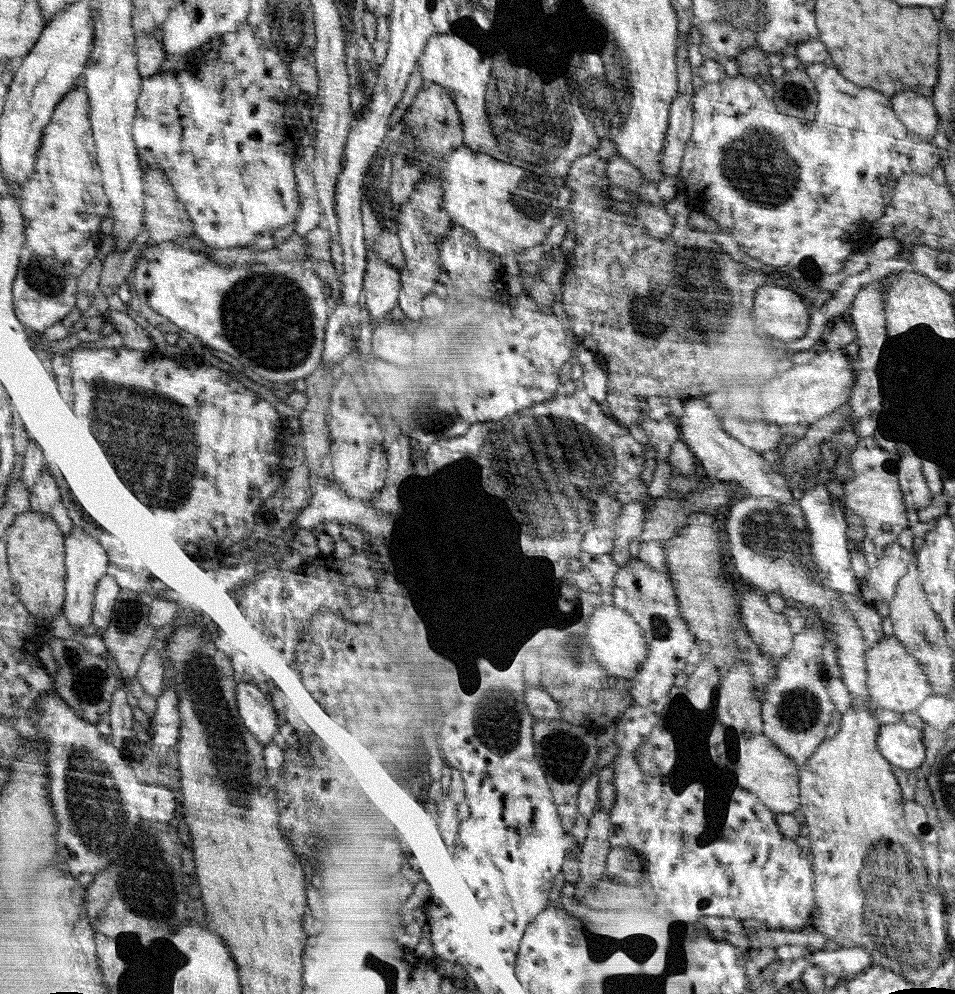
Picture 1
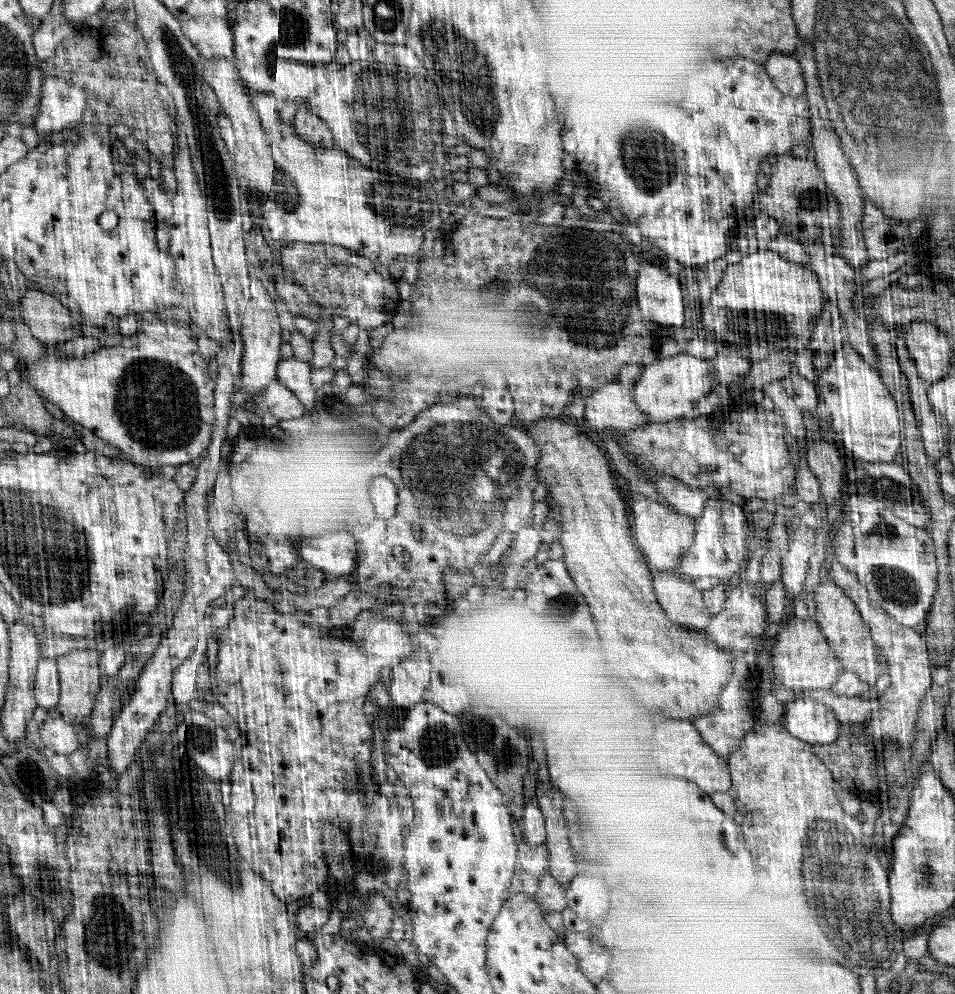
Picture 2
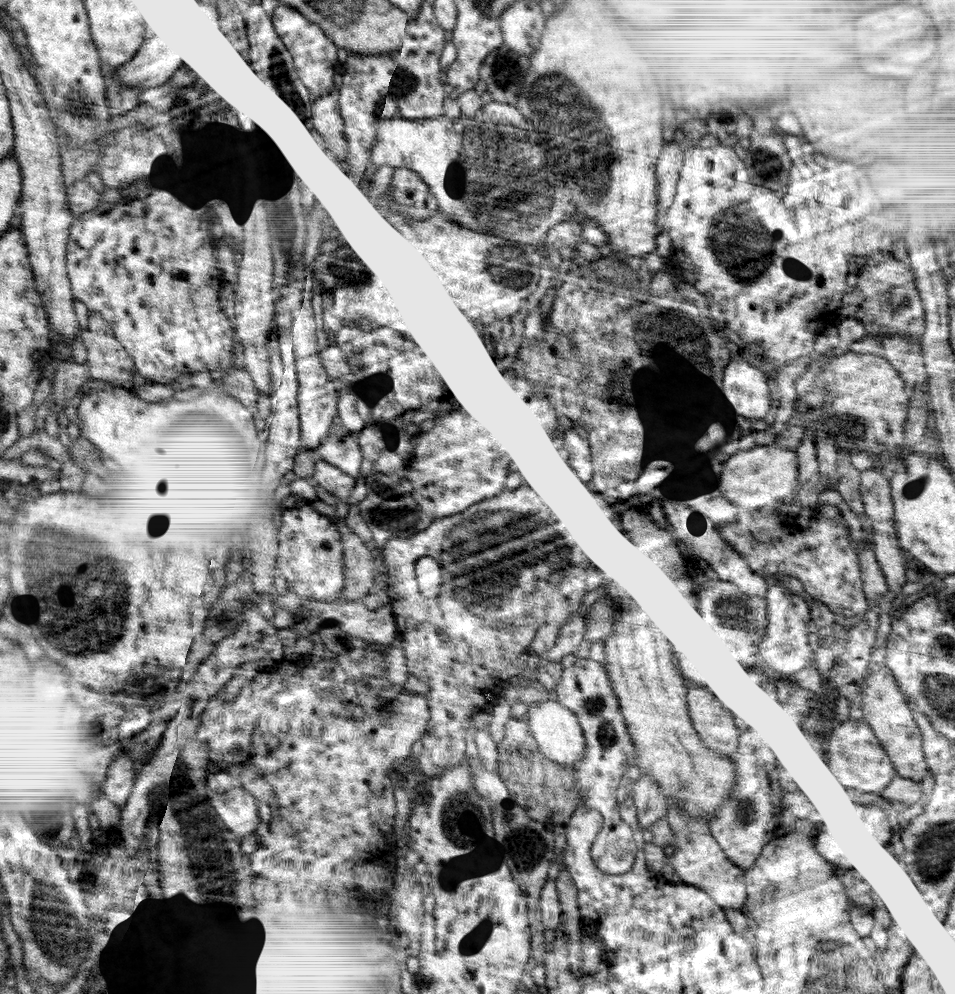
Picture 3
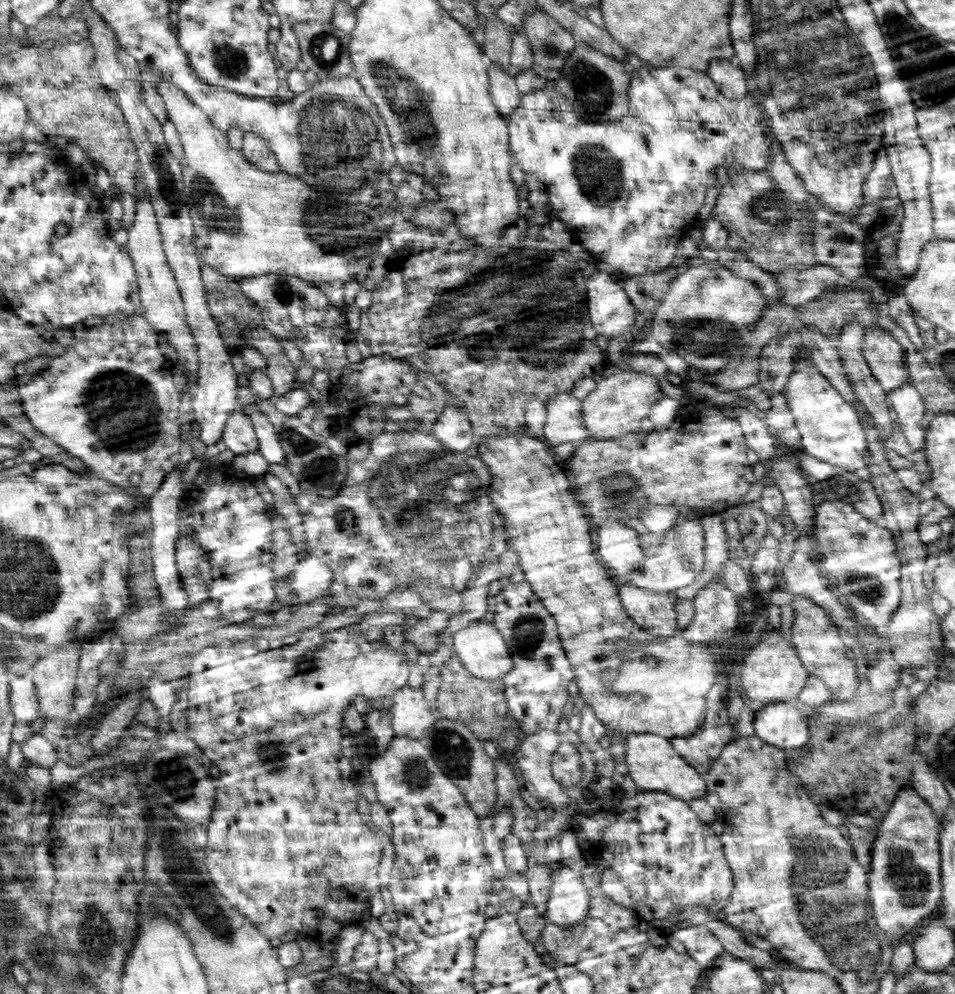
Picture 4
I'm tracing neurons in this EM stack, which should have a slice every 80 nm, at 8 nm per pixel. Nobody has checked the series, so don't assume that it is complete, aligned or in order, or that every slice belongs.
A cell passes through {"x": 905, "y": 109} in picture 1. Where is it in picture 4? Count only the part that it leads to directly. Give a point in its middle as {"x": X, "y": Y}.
{"x": 730, "y": 78}

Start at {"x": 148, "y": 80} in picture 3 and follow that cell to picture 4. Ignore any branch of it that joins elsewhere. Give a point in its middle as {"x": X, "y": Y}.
{"x": 32, "y": 0}

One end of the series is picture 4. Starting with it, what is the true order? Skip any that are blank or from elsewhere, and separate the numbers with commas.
4, 2, 3, 1

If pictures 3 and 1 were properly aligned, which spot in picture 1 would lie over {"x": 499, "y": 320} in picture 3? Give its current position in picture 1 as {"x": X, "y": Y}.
{"x": 512, "y": 252}

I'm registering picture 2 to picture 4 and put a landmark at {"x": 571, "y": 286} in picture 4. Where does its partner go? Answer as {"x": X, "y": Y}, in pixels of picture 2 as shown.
{"x": 618, "y": 268}

